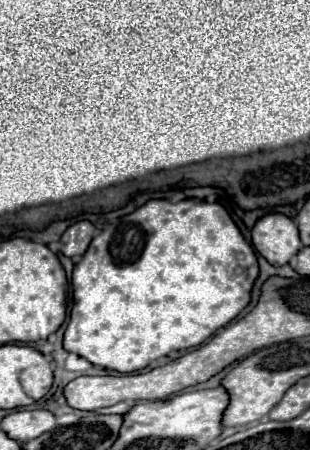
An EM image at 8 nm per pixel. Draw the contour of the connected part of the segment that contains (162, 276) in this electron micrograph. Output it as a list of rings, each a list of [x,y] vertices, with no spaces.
[[[150,200],[142,208],[134,210],[130,216],[120,218],[118,224],[108,224],[100,236],[96,236],[90,242],[90,248],[82,256],[82,260],[74,266],[71,284],[74,292],[74,306],[70,312],[70,322],[64,334],[64,350],[74,352],[82,358],[86,358],[90,364],[106,368],[106,370],[116,370],[120,374],[132,374],[138,370],[144,370],[150,366],[150,362],[168,356],[172,350],[188,350],[204,344],[218,328],[224,328],[230,320],[234,320],[248,304],[252,298],[252,288],[258,278],[258,260],[254,248],[244,240],[240,234],[238,226],[226,212],[226,208],[218,202],[208,204],[208,202],[194,202],[194,200],[182,200],[178,204],[172,204],[168,200]]]

